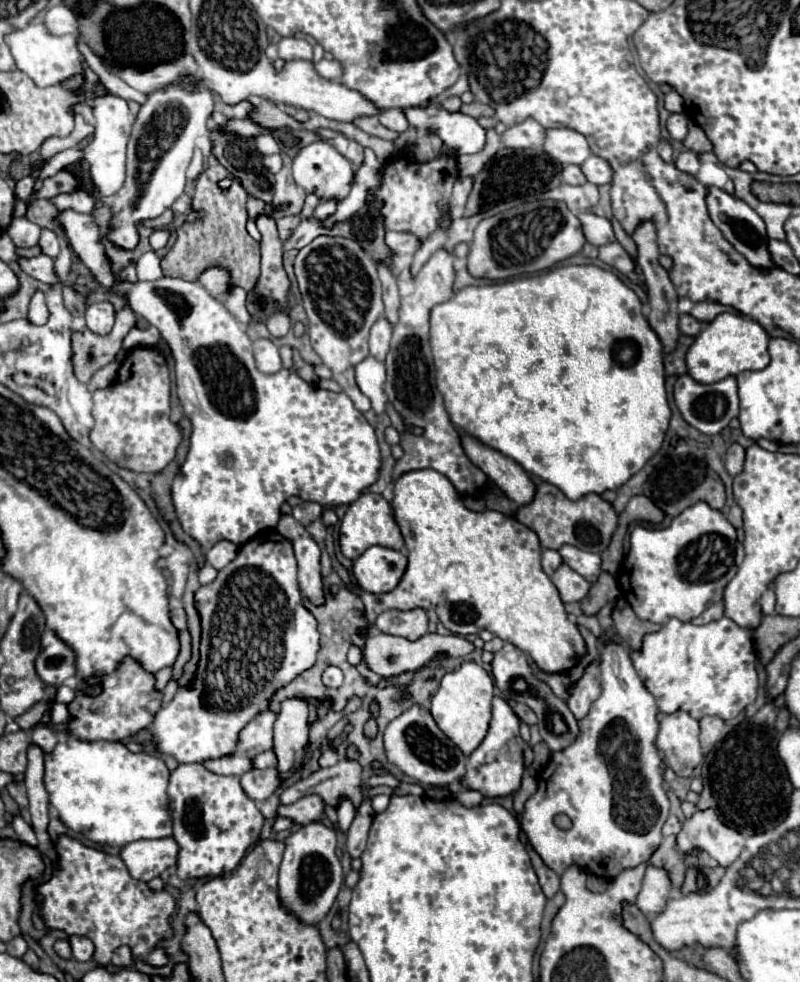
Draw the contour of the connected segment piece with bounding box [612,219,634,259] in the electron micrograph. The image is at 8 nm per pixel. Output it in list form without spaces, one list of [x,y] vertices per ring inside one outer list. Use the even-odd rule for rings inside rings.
[[[612,219],[612,227],[614,227],[614,233],[616,233],[616,241],[626,249],[626,253],[634,259],[634,241],[632,241],[632,237],[622,229],[622,225],[616,221],[616,219]]]

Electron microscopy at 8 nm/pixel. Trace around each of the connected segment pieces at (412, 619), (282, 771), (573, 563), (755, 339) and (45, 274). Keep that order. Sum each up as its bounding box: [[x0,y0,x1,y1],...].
[[374,609,428,641],[274,699,308,781],[558,545,598,583],[686,313,770,383],[18,255,58,285]]

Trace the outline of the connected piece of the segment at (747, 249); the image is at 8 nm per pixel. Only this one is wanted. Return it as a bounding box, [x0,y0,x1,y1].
[706,187,774,267]

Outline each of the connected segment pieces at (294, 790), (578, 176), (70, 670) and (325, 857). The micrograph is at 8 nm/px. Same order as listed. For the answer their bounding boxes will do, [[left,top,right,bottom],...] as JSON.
[[280,759,362,807],[562,165,586,185],[36,629,76,687],[280,822,342,923]]

